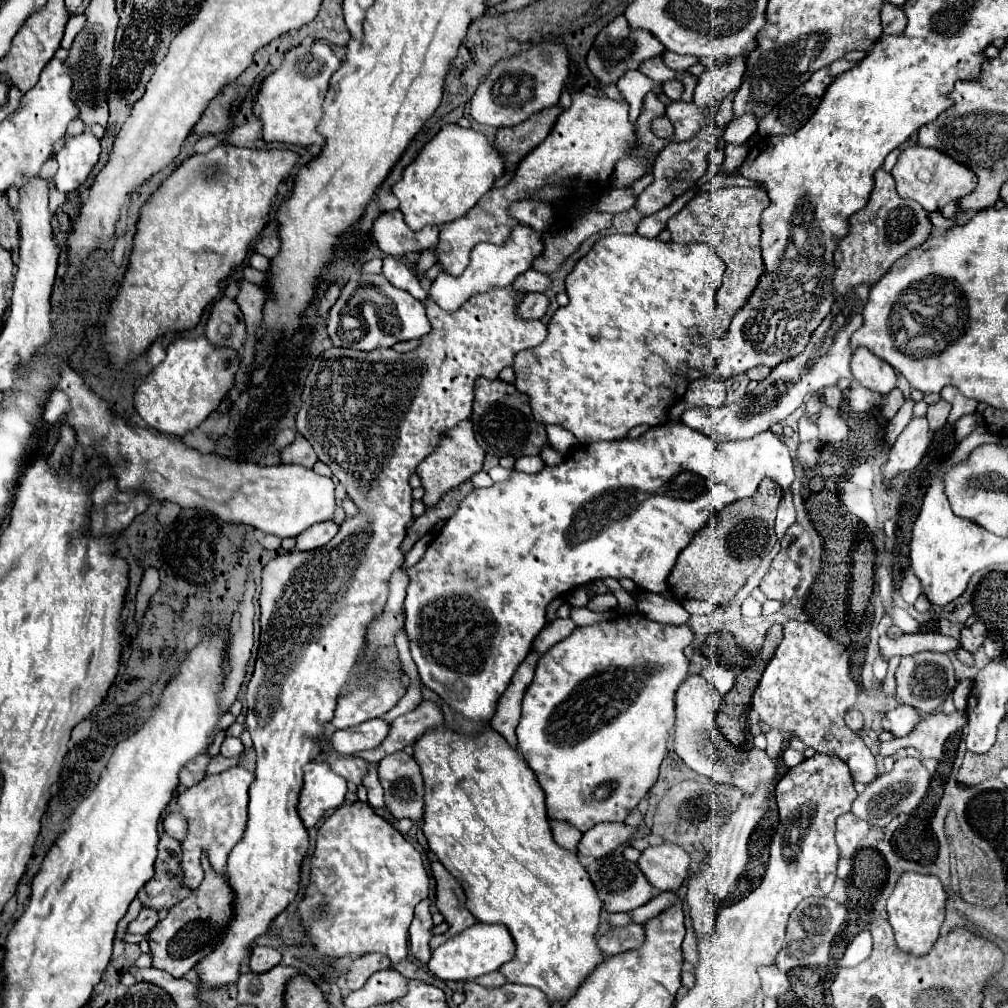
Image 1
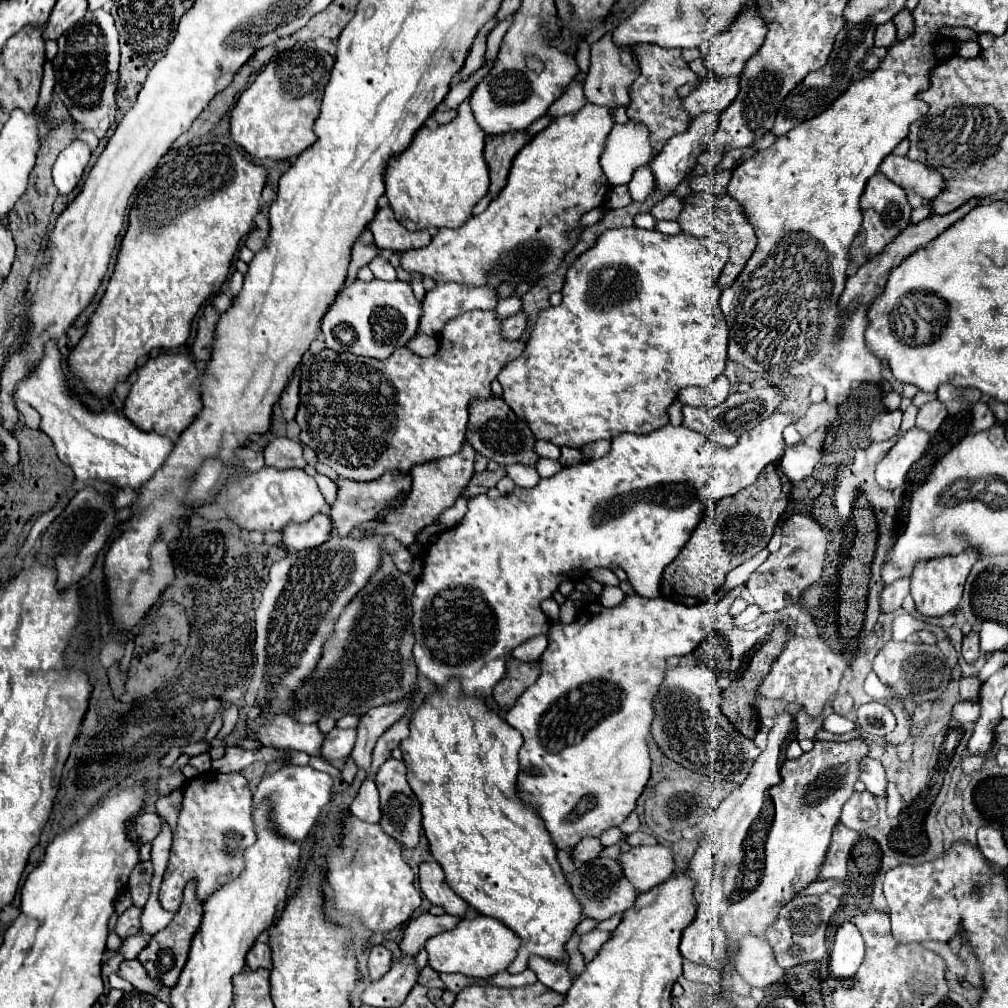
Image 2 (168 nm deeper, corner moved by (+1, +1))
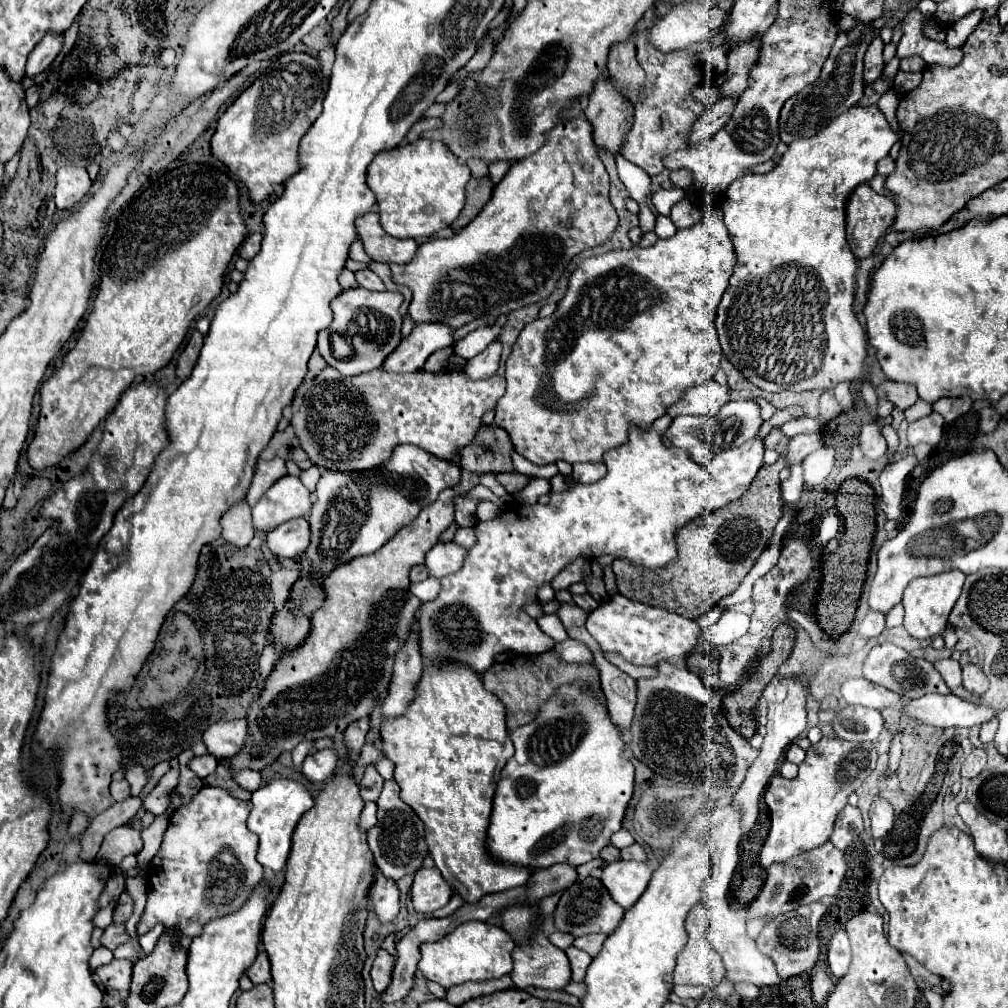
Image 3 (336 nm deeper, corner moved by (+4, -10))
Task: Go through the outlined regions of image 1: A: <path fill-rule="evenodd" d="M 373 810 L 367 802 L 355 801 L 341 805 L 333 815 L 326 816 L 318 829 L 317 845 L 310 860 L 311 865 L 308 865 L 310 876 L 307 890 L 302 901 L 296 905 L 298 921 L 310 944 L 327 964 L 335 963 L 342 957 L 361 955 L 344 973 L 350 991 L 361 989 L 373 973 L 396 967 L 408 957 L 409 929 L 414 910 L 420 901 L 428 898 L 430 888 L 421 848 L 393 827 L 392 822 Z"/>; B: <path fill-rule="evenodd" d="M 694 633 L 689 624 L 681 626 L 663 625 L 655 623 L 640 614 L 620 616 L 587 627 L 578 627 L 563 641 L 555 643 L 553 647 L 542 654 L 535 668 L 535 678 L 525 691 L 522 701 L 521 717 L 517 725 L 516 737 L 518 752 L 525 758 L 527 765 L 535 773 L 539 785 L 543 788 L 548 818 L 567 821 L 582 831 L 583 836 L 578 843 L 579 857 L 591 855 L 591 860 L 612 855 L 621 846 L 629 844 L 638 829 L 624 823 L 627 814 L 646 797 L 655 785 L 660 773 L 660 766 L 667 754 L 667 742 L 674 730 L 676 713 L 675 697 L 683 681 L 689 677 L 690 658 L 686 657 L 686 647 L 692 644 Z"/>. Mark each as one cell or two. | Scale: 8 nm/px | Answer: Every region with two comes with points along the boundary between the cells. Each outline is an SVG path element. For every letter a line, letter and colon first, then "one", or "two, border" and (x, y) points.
A: two, border (361, 956), (368, 952), (378, 952), (384, 954), (393, 966)
B: two, border (623, 822), (609, 820), (597, 822), (583, 833)

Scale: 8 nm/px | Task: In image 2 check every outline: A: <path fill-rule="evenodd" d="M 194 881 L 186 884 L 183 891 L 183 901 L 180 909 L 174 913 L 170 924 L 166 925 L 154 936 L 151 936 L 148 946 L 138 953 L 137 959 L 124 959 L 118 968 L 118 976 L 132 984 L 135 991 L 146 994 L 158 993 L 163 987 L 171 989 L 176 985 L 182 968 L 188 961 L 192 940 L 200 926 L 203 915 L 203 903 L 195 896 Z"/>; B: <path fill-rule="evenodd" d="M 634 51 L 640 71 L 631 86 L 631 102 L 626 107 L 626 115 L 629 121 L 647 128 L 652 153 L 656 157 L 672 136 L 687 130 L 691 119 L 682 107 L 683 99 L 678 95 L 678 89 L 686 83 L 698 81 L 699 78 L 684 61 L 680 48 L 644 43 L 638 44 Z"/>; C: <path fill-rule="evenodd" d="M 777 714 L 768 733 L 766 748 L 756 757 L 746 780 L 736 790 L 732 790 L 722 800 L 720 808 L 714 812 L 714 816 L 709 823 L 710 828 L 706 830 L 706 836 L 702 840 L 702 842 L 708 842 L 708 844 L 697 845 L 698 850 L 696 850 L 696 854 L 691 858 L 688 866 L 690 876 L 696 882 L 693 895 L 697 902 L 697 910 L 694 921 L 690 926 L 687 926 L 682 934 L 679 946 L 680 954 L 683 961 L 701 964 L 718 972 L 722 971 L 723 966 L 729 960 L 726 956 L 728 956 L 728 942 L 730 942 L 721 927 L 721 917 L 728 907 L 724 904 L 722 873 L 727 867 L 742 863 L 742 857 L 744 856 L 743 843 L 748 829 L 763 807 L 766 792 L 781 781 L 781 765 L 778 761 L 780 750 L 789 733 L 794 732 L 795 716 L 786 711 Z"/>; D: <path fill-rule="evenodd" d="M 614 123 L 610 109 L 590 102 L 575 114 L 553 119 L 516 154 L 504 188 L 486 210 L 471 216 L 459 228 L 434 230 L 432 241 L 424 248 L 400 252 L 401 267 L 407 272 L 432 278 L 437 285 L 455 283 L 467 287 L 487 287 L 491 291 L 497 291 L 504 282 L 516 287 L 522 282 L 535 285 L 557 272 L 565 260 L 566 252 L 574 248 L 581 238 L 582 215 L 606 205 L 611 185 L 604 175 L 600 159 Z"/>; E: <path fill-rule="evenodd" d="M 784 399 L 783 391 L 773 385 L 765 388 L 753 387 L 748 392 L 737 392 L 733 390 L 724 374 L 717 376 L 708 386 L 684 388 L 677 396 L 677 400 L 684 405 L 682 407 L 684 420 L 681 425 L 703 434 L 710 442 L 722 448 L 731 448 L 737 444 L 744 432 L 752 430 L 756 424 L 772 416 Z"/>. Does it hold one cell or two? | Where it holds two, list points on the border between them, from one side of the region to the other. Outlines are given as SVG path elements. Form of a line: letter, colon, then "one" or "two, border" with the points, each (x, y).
A: two, border (137, 958), (146, 974), (151, 979), (158, 980), (163, 986)
B: one
C: one
D: one
E: two, border (732, 389), (725, 400), (716, 407), (684, 405)

